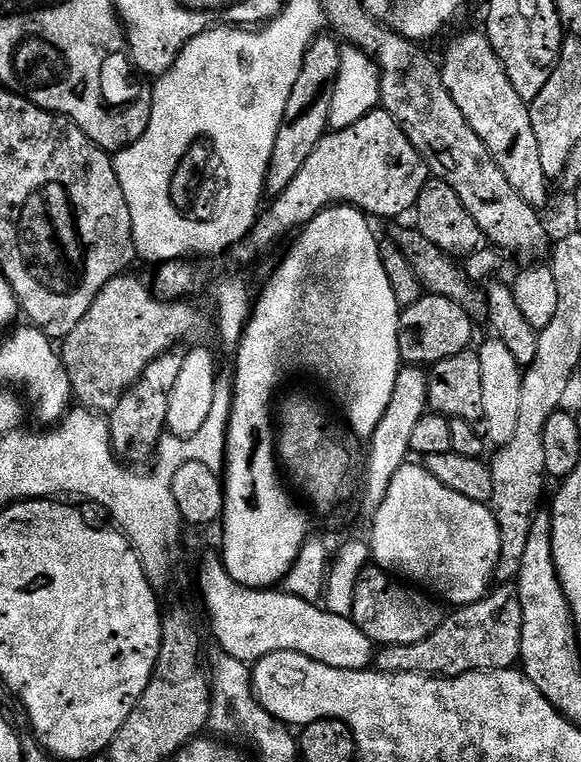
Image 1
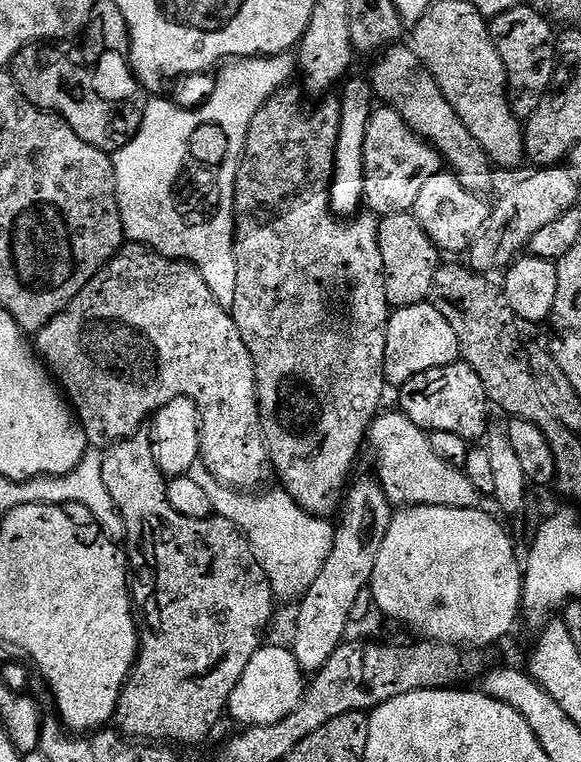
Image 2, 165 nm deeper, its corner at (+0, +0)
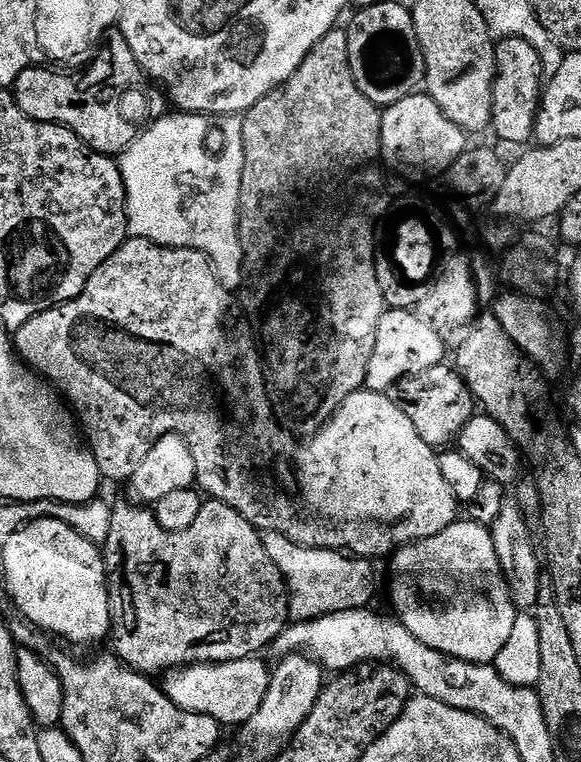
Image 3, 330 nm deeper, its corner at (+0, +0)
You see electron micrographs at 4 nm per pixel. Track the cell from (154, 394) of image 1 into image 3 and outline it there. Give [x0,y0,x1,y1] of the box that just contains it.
[102,498,289,677]

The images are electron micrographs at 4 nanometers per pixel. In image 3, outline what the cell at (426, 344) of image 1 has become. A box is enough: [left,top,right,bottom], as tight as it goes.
[364,308,446,393]

